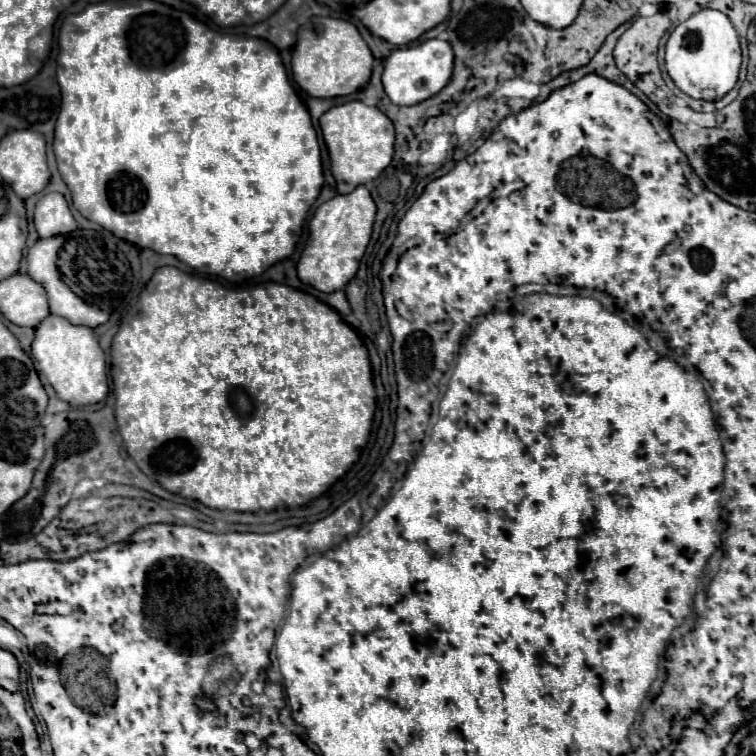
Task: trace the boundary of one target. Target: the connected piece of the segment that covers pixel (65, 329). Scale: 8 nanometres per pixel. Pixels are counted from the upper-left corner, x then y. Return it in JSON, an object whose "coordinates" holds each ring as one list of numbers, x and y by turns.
{"coordinates":[[49,314,35,330,31,356,39,364,57,396,71,406,97,404,109,392,105,354,95,338,95,332,87,326,75,326,67,318]]}

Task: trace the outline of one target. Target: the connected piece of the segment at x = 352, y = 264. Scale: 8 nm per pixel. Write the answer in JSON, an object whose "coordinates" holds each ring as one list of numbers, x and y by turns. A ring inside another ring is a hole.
{"coordinates":[[357,186,351,194,337,194,335,198,323,202,309,222,309,238,297,262,299,280,319,292,343,290,359,268,359,260,363,258,371,238,373,220,375,202,365,186]]}

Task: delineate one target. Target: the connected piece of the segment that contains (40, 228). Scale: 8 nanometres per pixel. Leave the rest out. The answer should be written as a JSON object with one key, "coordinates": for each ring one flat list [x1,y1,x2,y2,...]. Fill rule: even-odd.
{"coordinates":[[57,192,45,194,37,202,33,224,39,238,51,238,57,234,69,234,77,230,77,222,71,216,67,200,63,198,63,194,57,194]]}

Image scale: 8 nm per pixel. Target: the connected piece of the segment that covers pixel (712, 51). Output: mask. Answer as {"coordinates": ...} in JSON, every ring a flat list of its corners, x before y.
{"coordinates":[[701,10,693,14,689,20,679,24,667,40,665,68,673,78,675,86,691,98,701,100,723,98,737,84,739,66,741,66,739,36,727,14,719,10]]}

